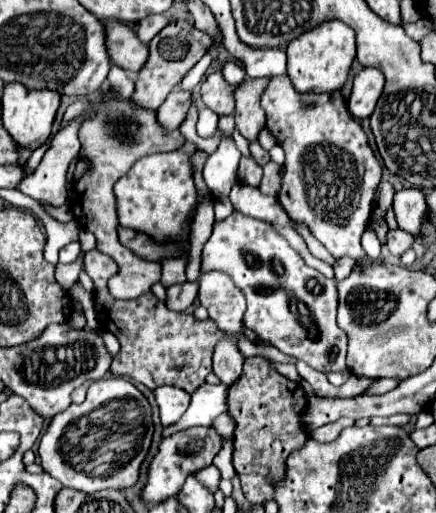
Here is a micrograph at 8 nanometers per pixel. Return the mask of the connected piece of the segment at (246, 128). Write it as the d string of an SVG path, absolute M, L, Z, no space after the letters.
M246 79L236 89L236 129L248 141L256 141L258 133L266 125L264 109L260 107L260 95L266 87L268 79Z

